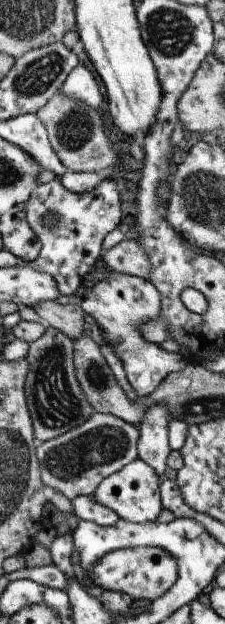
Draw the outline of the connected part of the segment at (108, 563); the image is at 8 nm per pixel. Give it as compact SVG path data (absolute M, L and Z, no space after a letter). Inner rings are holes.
M133 547L117 549L101 557L101 561L93 567L93 579L95 579L94 592L104 590L119 591L133 597L138 605L147 605L162 597L178 577L178 567L175 557L159 547Z

